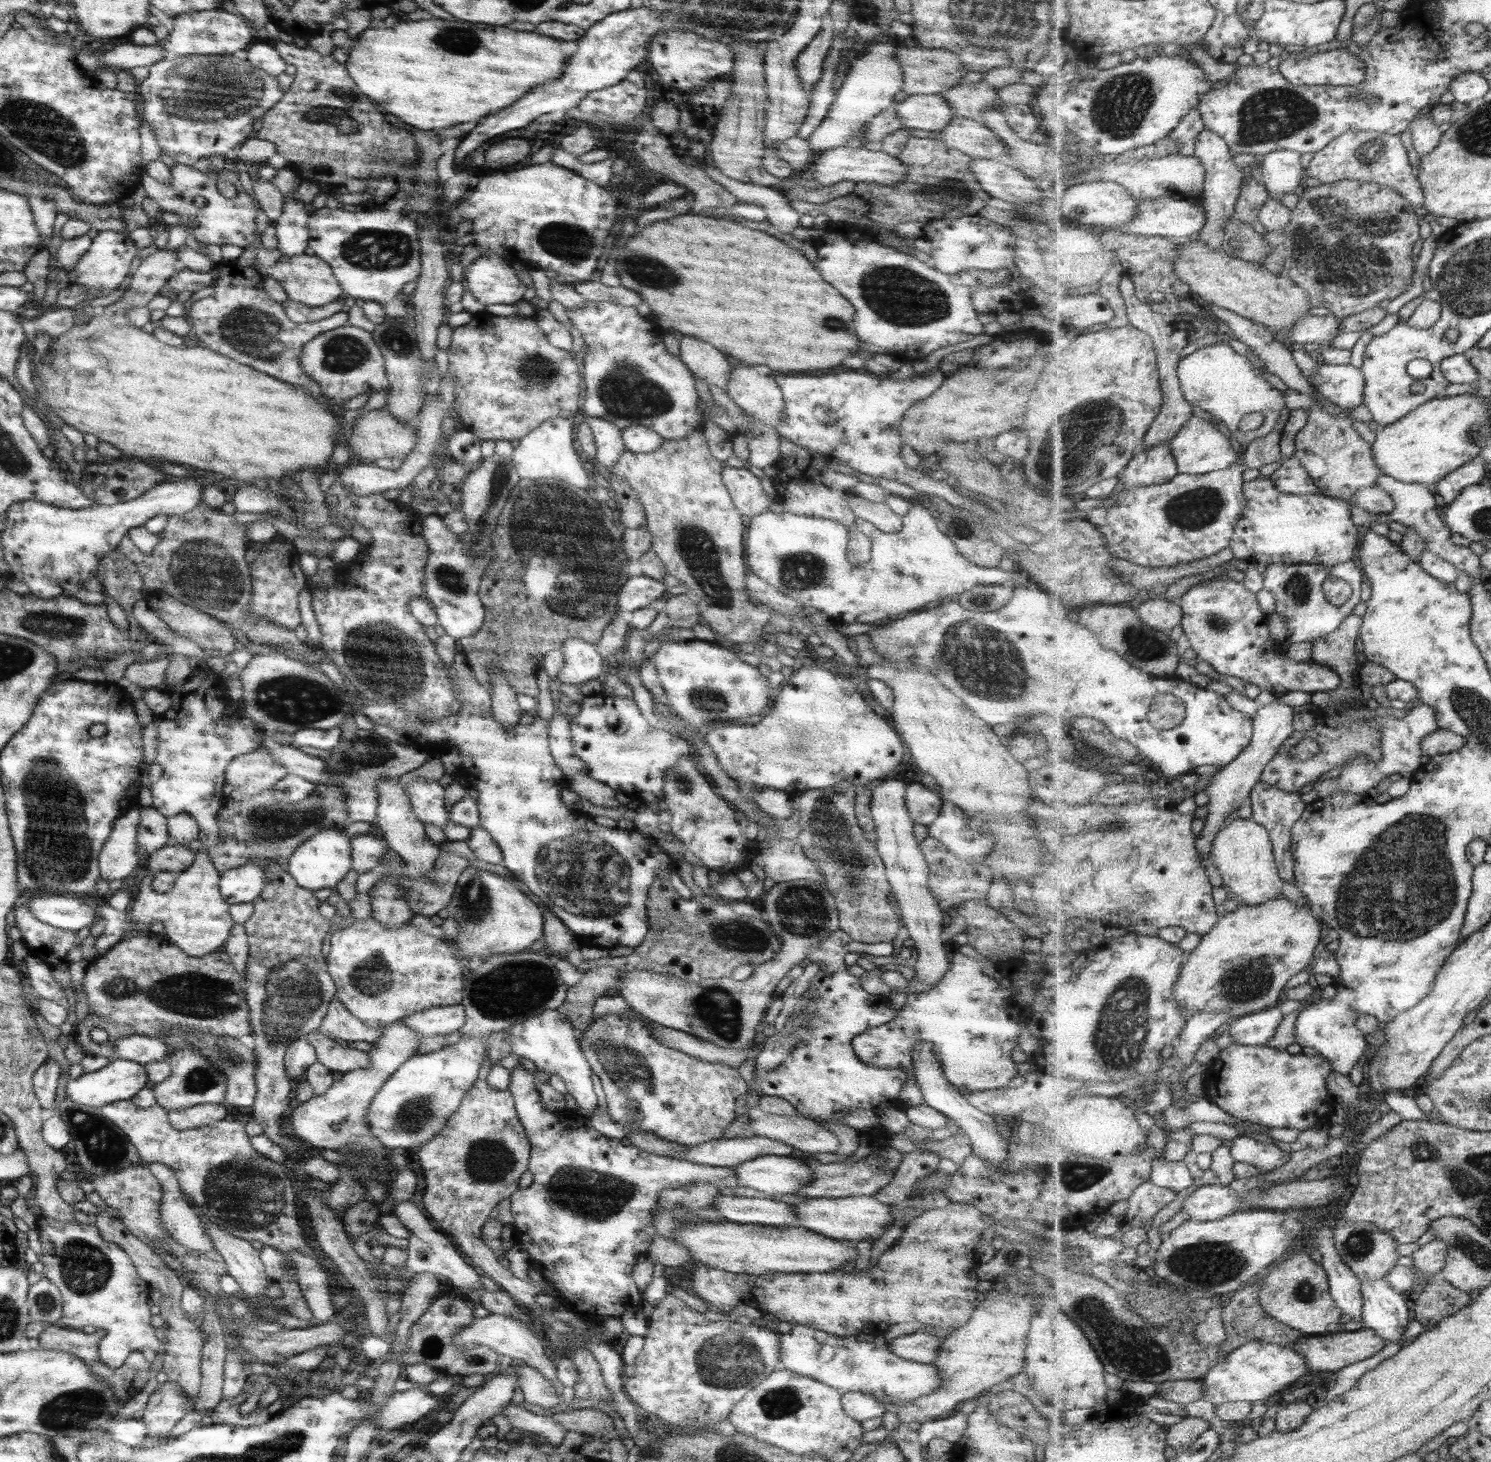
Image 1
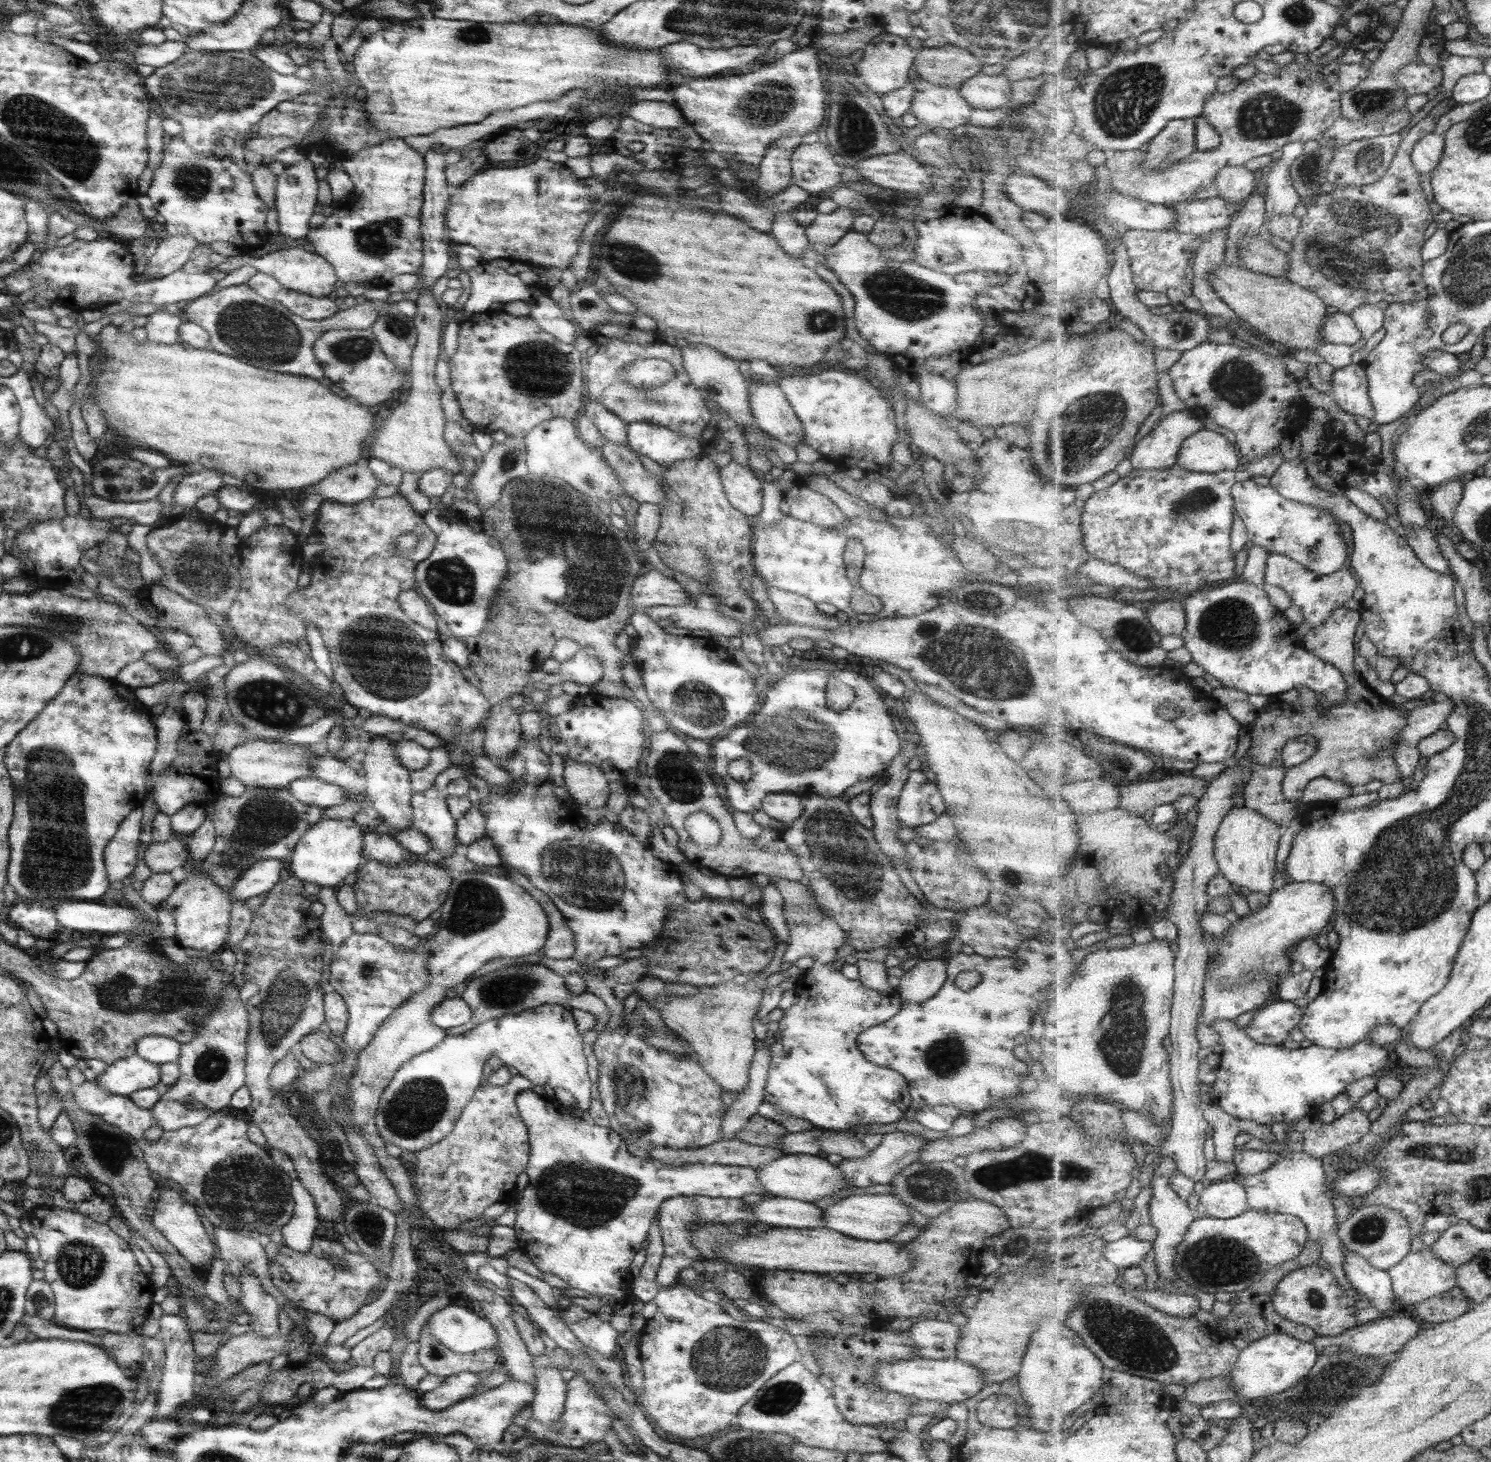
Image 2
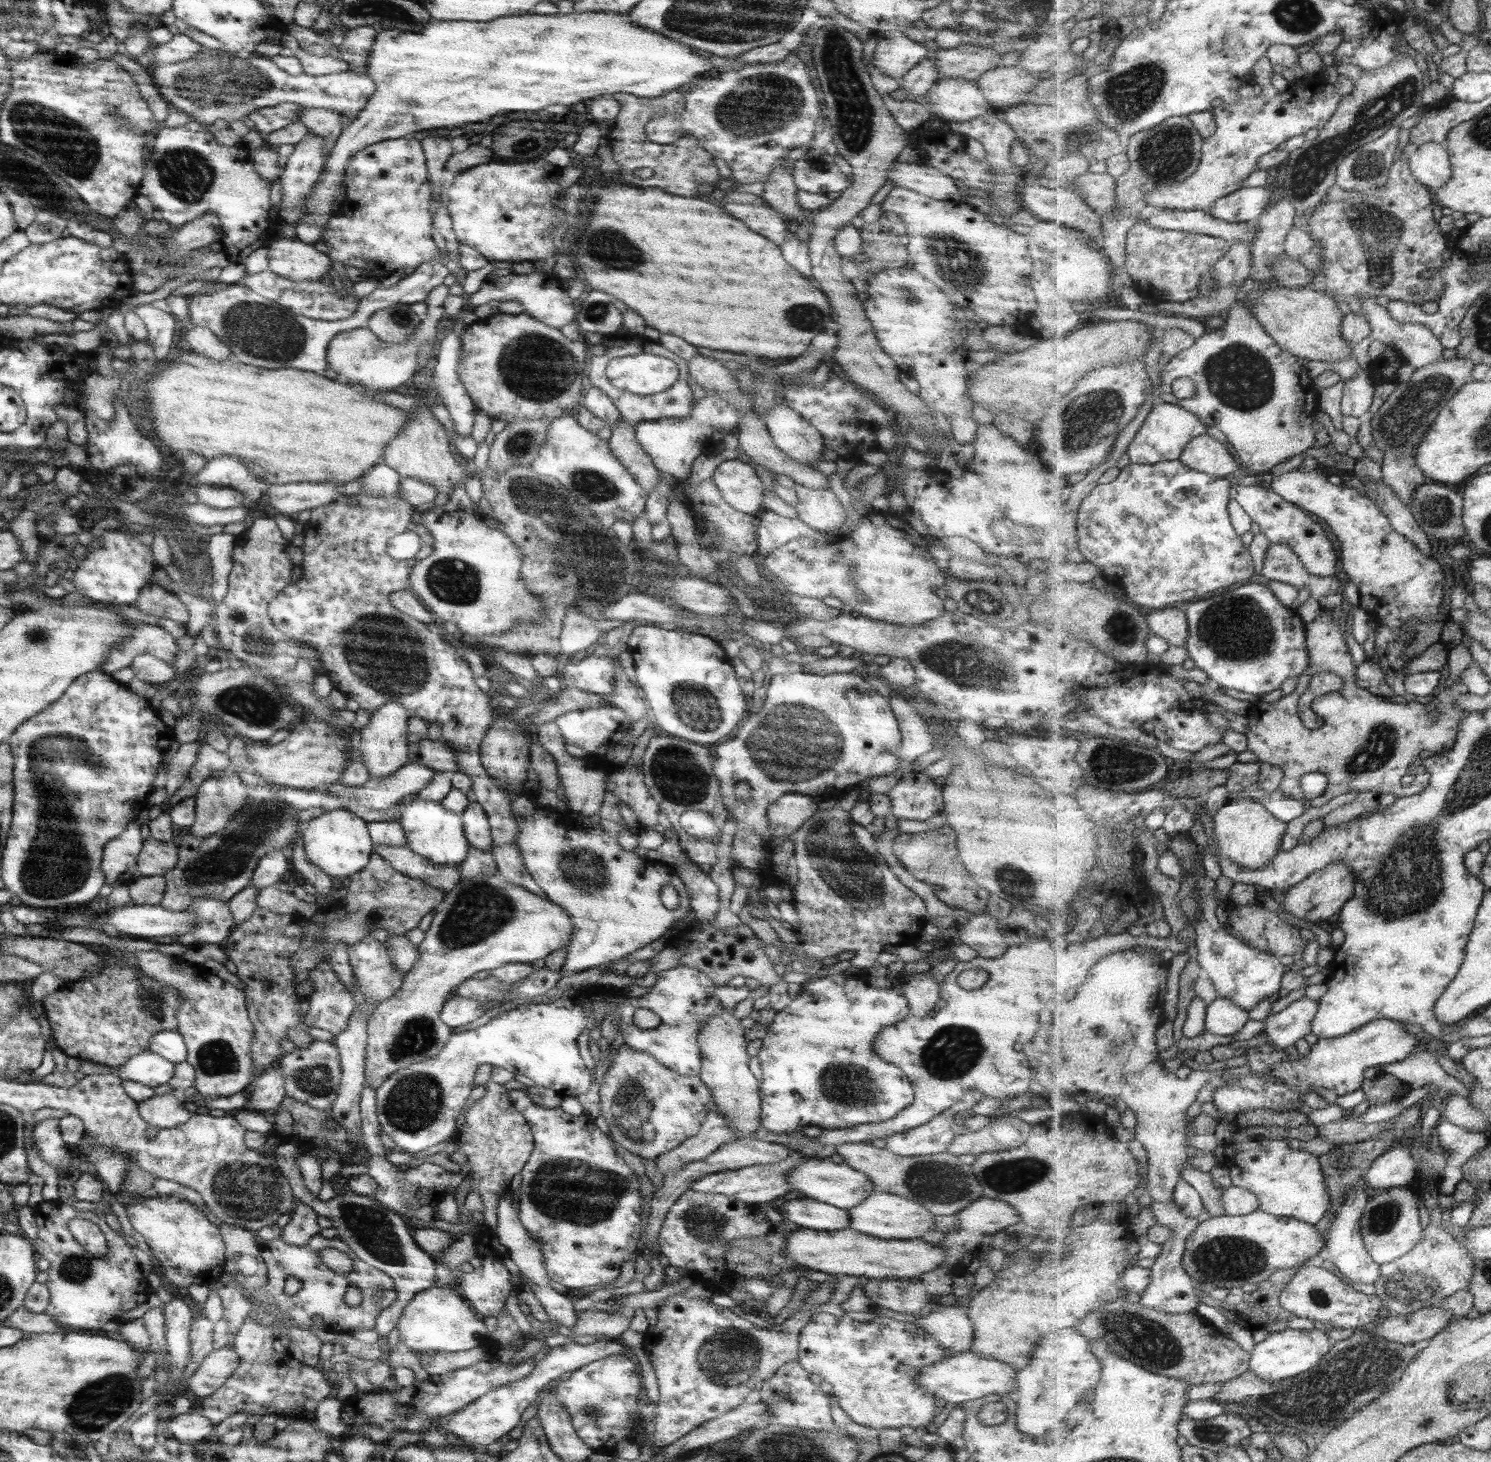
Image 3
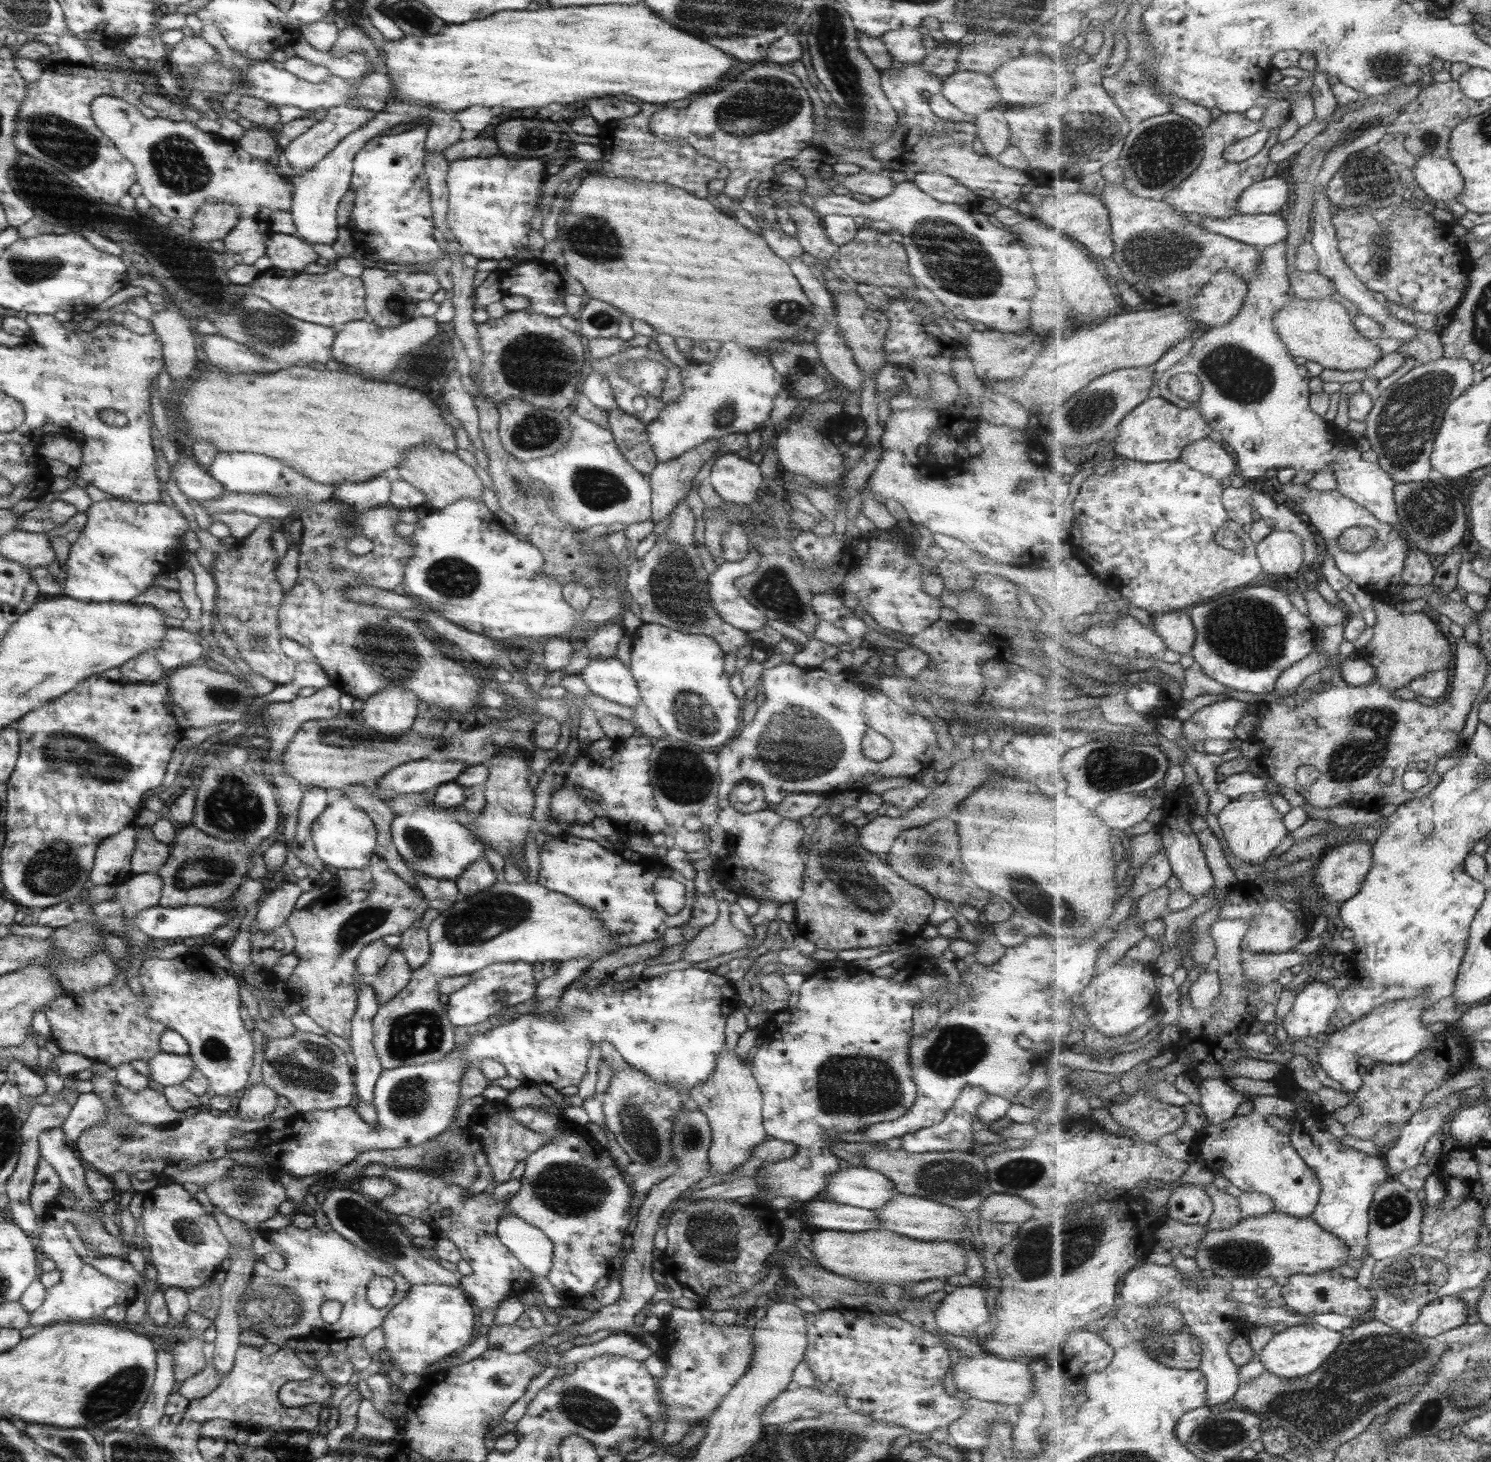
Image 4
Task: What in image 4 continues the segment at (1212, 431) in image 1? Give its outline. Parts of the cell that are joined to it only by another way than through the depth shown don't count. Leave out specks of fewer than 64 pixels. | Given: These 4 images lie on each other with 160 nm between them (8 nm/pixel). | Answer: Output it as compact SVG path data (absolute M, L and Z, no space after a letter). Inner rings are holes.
M1209 437L1185 447L1180 460L1195 470L1224 482L1231 479L1237 470L1235 458L1221 446L1221 442L1215 442Z

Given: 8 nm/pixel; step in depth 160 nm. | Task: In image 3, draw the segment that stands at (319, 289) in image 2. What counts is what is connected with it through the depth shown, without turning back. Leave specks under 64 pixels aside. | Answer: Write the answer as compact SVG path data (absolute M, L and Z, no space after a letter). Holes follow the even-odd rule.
M276 238L266 250L267 270L293 282L319 281L323 274L332 274L331 259L300 240Z

